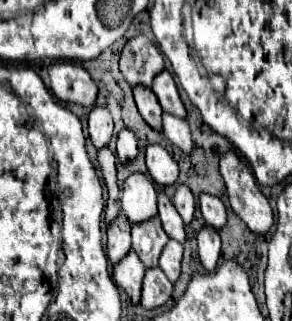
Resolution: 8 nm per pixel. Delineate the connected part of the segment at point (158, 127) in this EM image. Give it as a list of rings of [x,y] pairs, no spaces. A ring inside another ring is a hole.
[[[136,88],[134,100],[136,100],[136,106],[138,106],[144,122],[150,128],[154,128],[156,132],[162,132],[162,108],[158,104],[156,94],[150,88]]]

